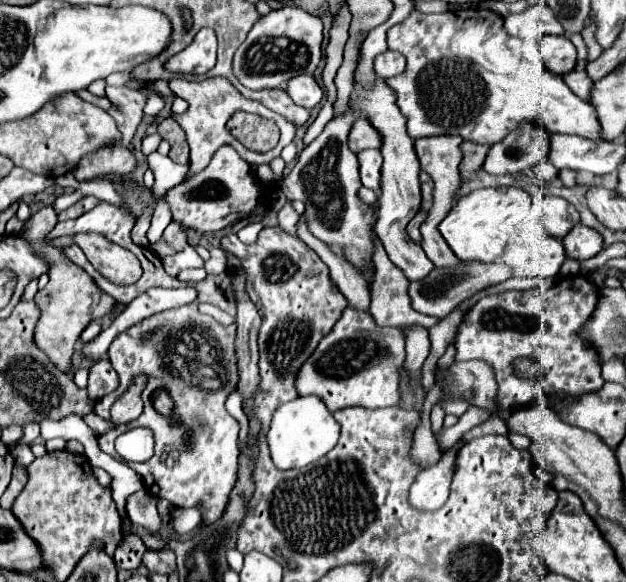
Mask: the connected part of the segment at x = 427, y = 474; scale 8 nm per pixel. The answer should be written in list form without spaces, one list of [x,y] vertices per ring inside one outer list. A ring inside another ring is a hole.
[[[444,453],[444,457],[434,467],[418,473],[414,483],[410,485],[410,495],[408,495],[408,501],[414,509],[436,511],[448,501],[452,463],[454,463],[454,455]]]

